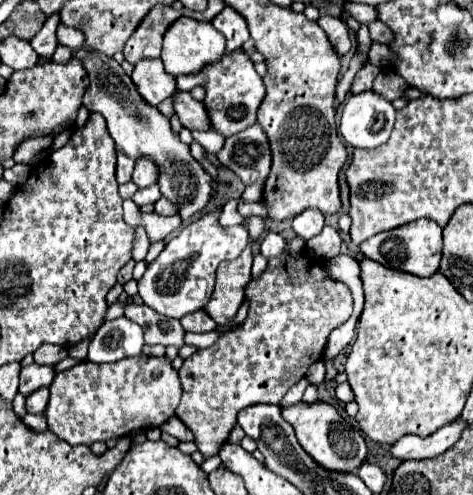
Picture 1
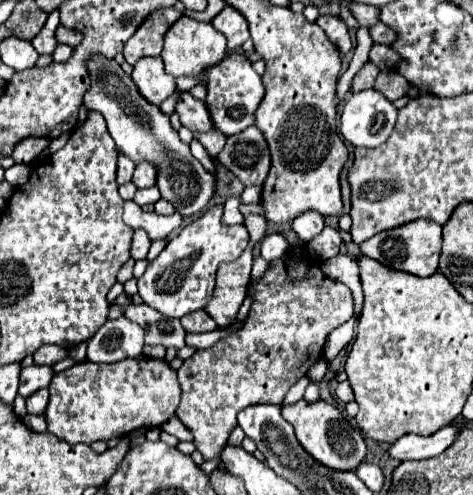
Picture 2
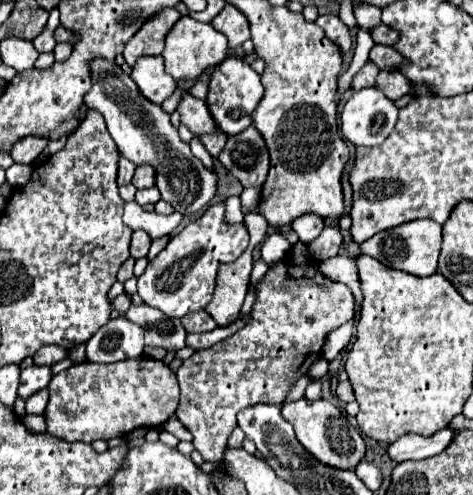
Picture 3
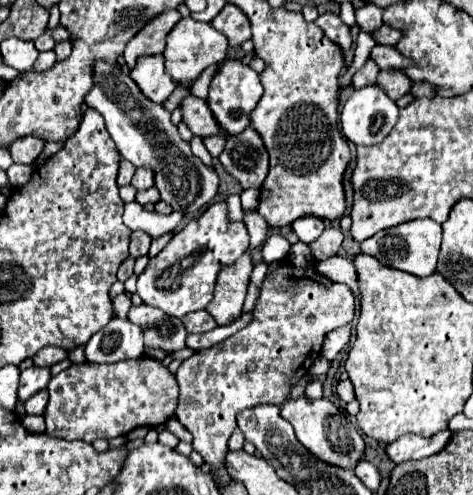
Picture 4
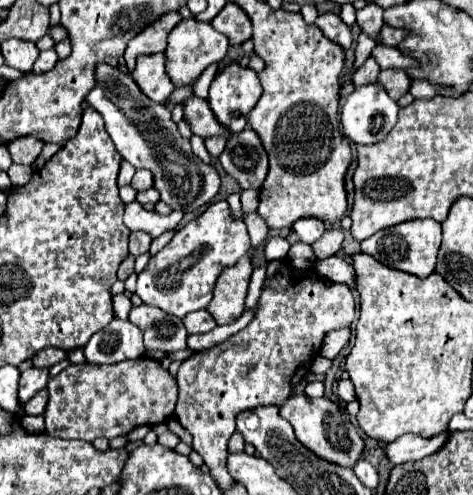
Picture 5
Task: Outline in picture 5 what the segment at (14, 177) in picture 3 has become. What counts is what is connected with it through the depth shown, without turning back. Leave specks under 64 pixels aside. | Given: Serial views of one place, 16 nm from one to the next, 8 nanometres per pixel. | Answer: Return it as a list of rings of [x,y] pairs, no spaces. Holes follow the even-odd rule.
[[[12,164],[7,171],[11,184],[18,186],[27,184],[30,181],[33,173],[34,168],[32,166],[24,166],[19,164]]]

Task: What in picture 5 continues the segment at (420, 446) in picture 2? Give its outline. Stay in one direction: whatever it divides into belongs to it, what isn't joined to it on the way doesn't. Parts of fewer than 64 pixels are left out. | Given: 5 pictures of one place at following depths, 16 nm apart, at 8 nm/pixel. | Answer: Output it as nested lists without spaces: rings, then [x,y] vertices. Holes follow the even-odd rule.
[[[448,432],[440,434],[440,436],[434,436],[434,438],[422,438],[422,436],[416,436],[416,434],[404,434],[404,436],[396,438],[394,442],[386,444],[384,454],[388,456],[388,460],[394,466],[398,466],[398,464],[404,464],[408,460],[420,460],[420,458],[424,458],[428,454],[434,454],[436,450],[442,448],[446,438],[448,438]]]

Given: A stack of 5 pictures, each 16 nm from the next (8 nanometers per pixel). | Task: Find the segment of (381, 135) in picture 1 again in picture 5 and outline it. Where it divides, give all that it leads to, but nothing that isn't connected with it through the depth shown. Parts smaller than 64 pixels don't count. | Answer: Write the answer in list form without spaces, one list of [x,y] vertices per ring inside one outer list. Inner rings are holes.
[[[380,82],[358,86],[346,98],[346,104],[344,104],[342,114],[340,114],[340,120],[342,120],[342,126],[344,126],[344,134],[352,142],[356,142],[356,144],[374,144],[374,142],[380,142],[394,128],[398,110],[400,110],[400,106],[388,96],[388,92],[384,90],[384,86]]]

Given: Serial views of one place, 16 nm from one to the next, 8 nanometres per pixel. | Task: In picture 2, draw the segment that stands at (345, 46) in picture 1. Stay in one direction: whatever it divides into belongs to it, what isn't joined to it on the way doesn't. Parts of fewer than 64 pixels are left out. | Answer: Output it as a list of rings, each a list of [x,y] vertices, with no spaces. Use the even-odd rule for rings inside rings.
[[[320,16],[316,24],[326,32],[326,36],[332,40],[332,44],[338,46],[340,54],[346,54],[352,46],[348,26],[338,18],[338,16]]]

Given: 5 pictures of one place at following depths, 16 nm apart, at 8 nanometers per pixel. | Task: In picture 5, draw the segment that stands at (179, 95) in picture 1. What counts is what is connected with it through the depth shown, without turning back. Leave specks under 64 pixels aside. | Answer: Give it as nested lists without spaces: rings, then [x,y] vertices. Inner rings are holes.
[[[192,96],[188,100],[184,100],[184,118],[190,122],[190,128],[194,134],[202,136],[202,138],[210,138],[210,136],[220,136],[220,138],[230,138],[232,134],[228,132],[228,128],[224,128],[220,122],[216,122],[216,116],[212,116],[212,110],[208,108],[208,102]]]

